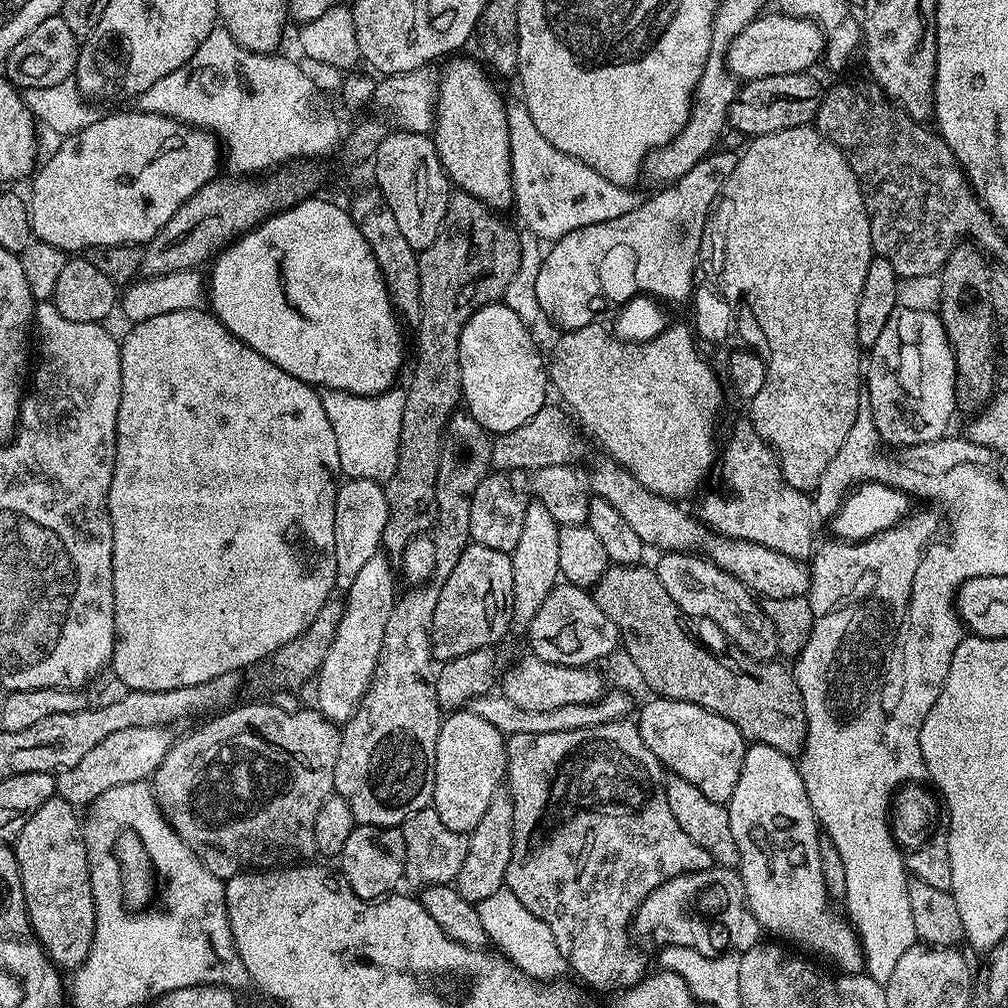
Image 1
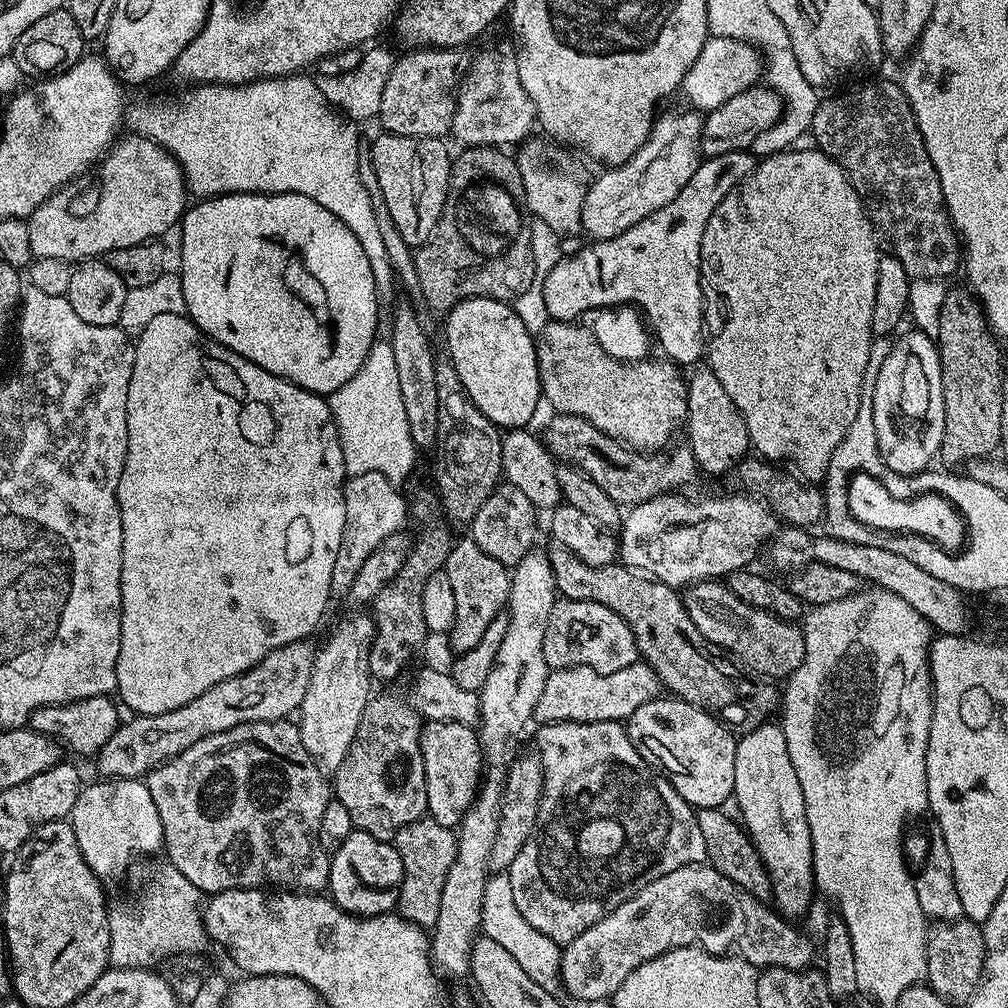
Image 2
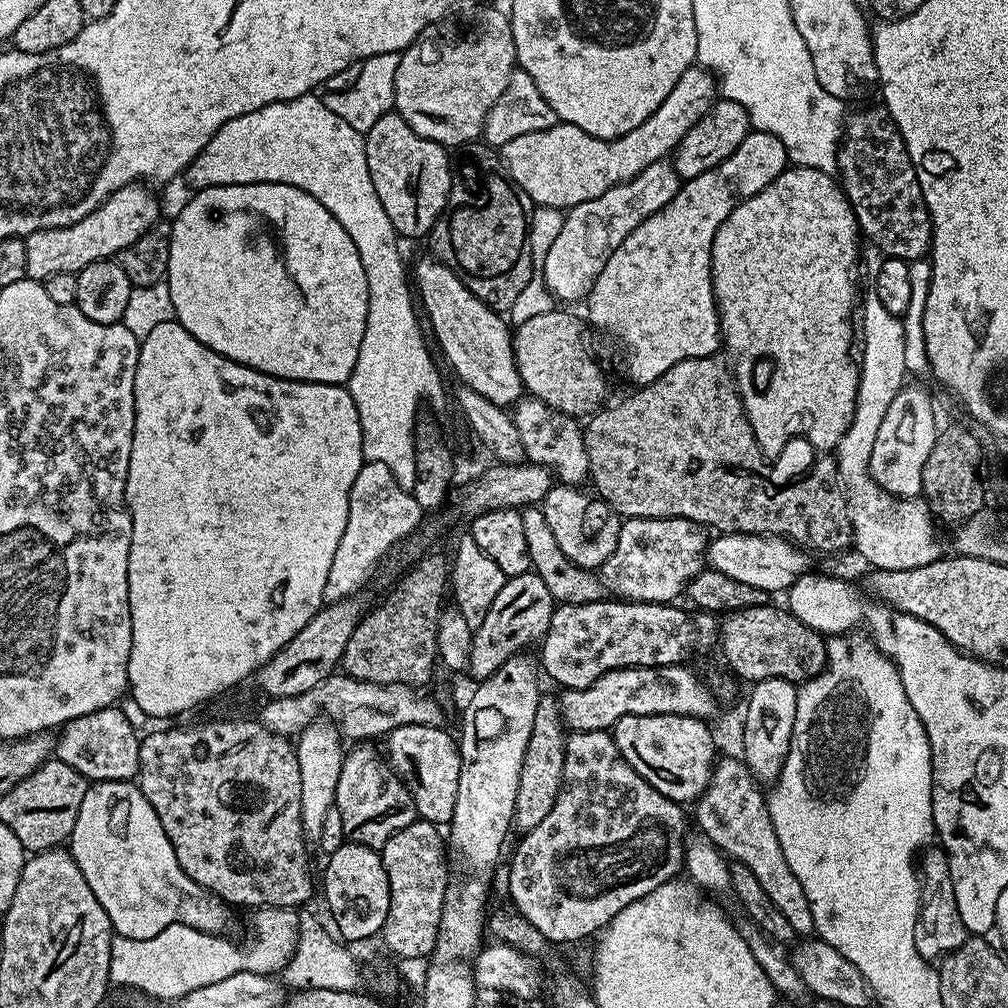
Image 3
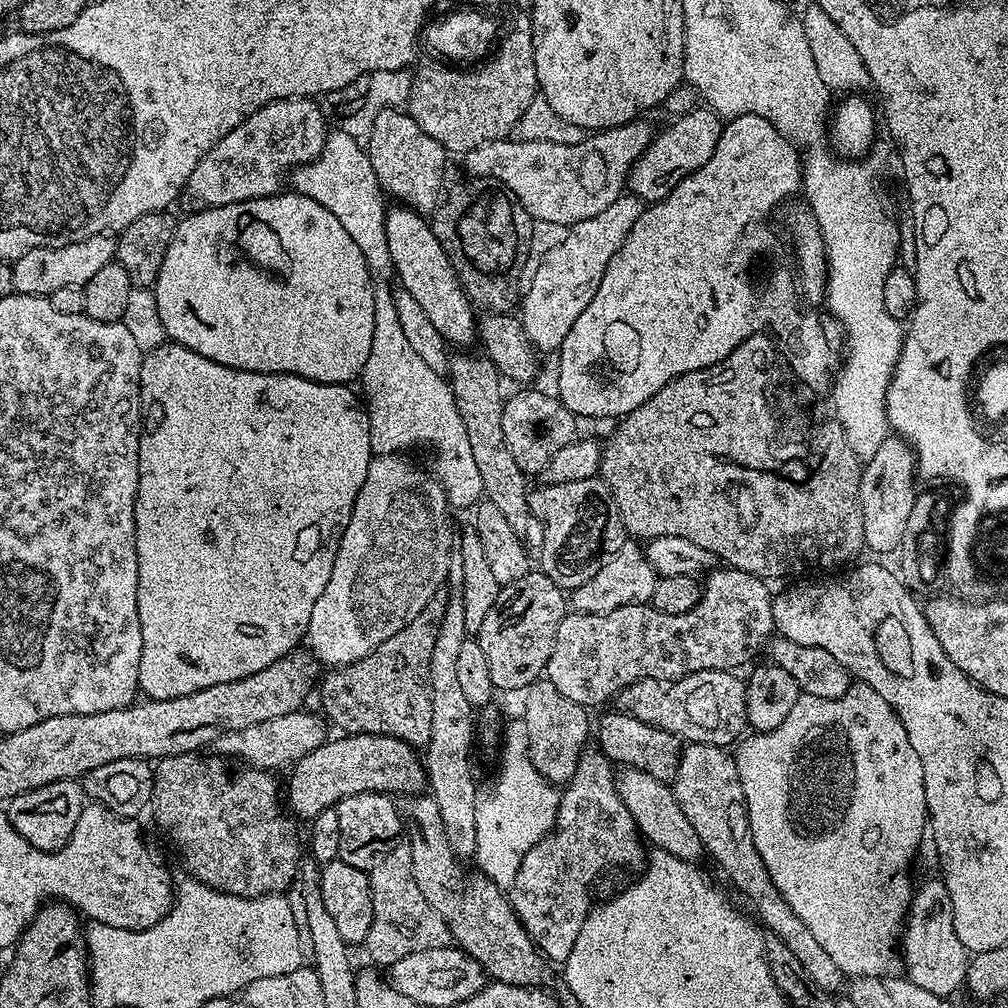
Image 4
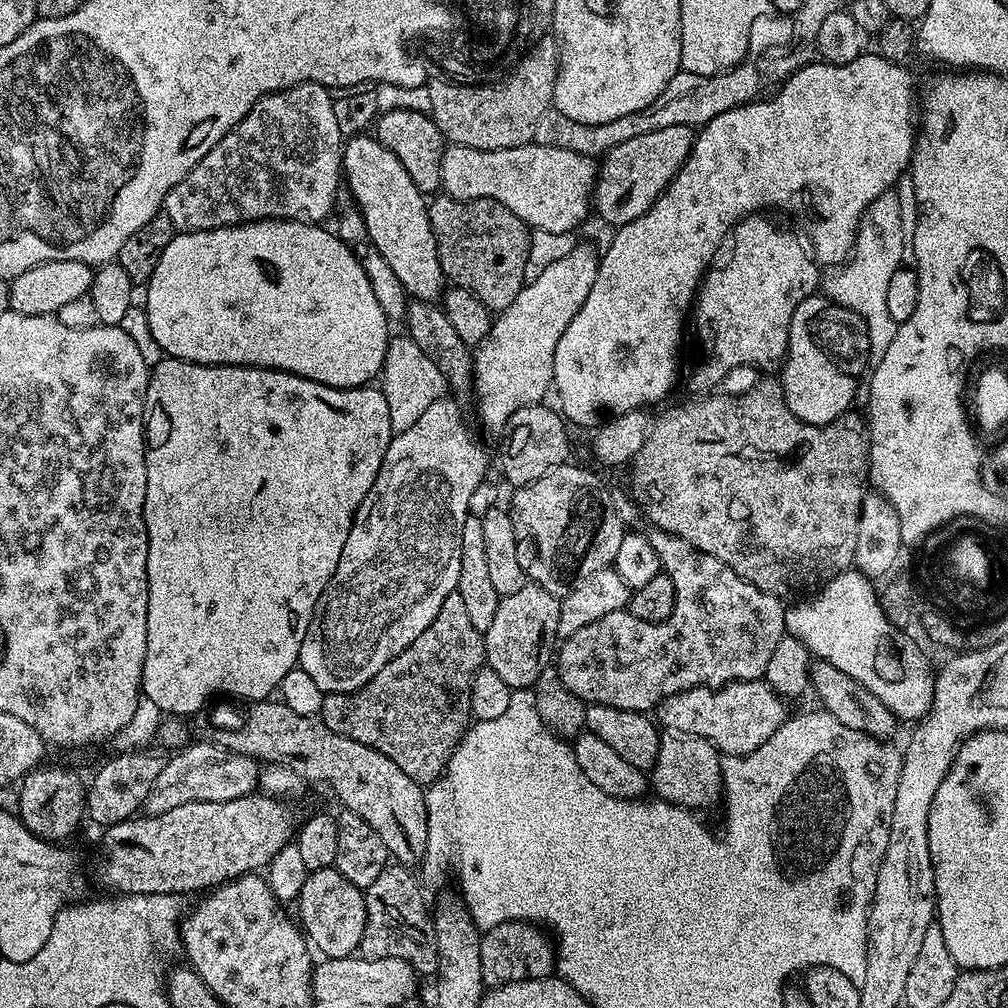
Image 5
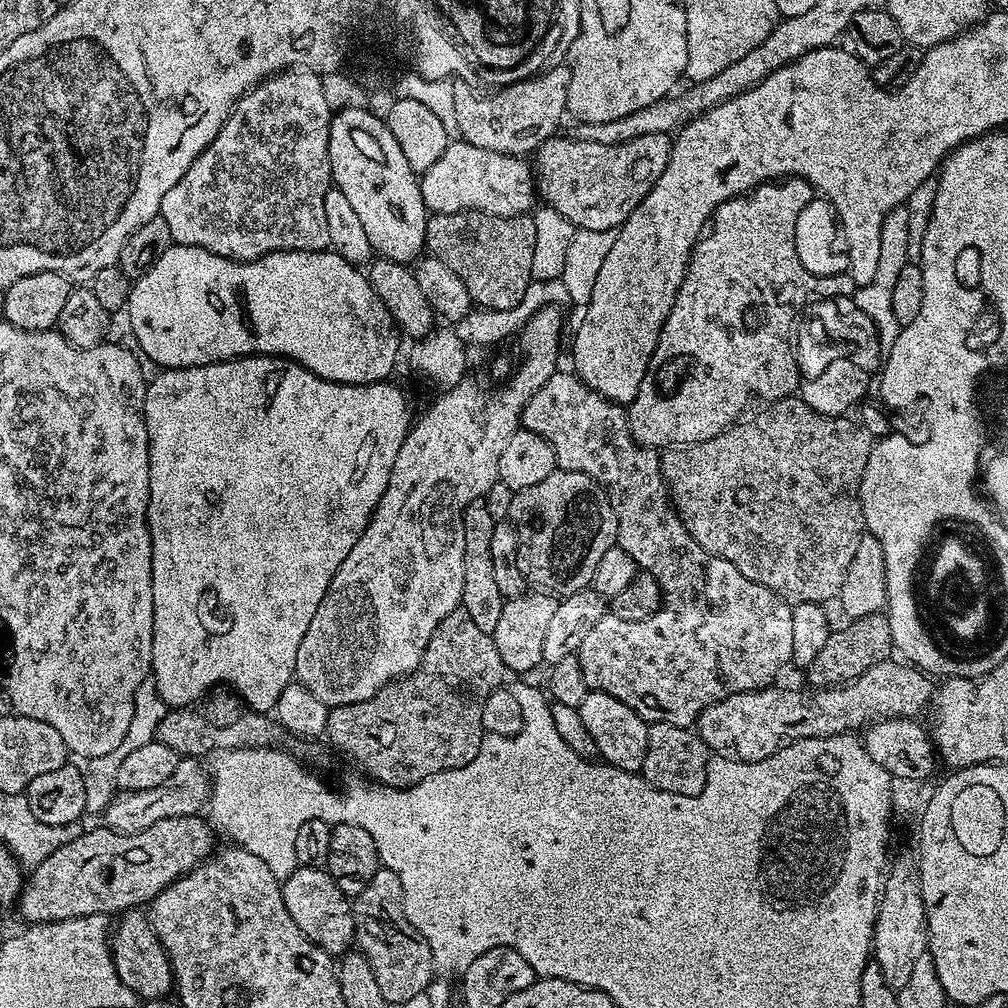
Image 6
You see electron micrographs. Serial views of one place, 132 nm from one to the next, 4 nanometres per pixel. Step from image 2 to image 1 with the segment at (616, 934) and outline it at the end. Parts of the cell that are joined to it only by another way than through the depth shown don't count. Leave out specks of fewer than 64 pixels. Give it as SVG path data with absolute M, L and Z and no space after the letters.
M723 866L688 872L658 886L638 906L630 932L648 944L693 948L704 956L739 954L762 940L762 929L748 905L739 871Z

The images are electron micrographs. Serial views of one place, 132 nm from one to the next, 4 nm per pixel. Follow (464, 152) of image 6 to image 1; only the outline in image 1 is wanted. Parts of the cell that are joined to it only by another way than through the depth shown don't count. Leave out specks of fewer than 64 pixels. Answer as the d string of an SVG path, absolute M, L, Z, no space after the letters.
M779 10L757 16L734 42L728 51L728 68L737 81L747 82L758 78L770 78L778 74L808 72L815 60L824 54L825 34L812 20L800 20L786 16Z

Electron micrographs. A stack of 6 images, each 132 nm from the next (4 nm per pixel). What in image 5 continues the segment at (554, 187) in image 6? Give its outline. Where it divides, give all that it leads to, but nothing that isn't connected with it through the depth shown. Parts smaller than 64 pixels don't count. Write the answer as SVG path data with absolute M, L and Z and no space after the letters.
M662 126L662 130L650 130L639 138L630 138L622 146L614 146L599 161L594 193L594 212L611 226L634 222L663 194L669 182L678 174L692 152L694 129L682 126Z

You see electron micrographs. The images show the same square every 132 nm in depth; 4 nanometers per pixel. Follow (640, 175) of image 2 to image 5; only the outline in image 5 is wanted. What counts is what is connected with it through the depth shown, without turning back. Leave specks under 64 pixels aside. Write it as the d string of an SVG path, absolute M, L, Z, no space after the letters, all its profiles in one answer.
M577 243L569 253L559 255L556 261L546 266L546 270L542 271L538 278L525 283L518 294L518 298L514 298L514 302L510 302L510 306L506 306L504 311L493 319L488 337L479 344L474 352L474 396L480 399L480 420L490 431L497 432L497 434L503 433L508 427L508 419L518 410L522 410L522 406L539 404L545 399L544 395L547 392L549 395L552 388L552 379L554 378L554 350L558 350L558 338L562 338L566 334L566 326L570 326L574 314L578 314L578 310L582 310L582 302L586 302L586 294L590 294L590 286L594 286L594 278L598 274L599 265L600 256L598 252L595 252L588 244Z

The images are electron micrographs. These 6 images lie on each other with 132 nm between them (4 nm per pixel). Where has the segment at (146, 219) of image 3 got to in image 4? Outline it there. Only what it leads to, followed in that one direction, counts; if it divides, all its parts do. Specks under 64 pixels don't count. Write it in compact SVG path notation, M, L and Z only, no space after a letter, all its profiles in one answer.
M111 235L91 236L82 242L67 244L61 248L35 248L22 254L12 264L14 286L17 292L31 296L51 298L54 290L61 286L82 286L102 270L102 266L113 263L116 254L116 241Z

